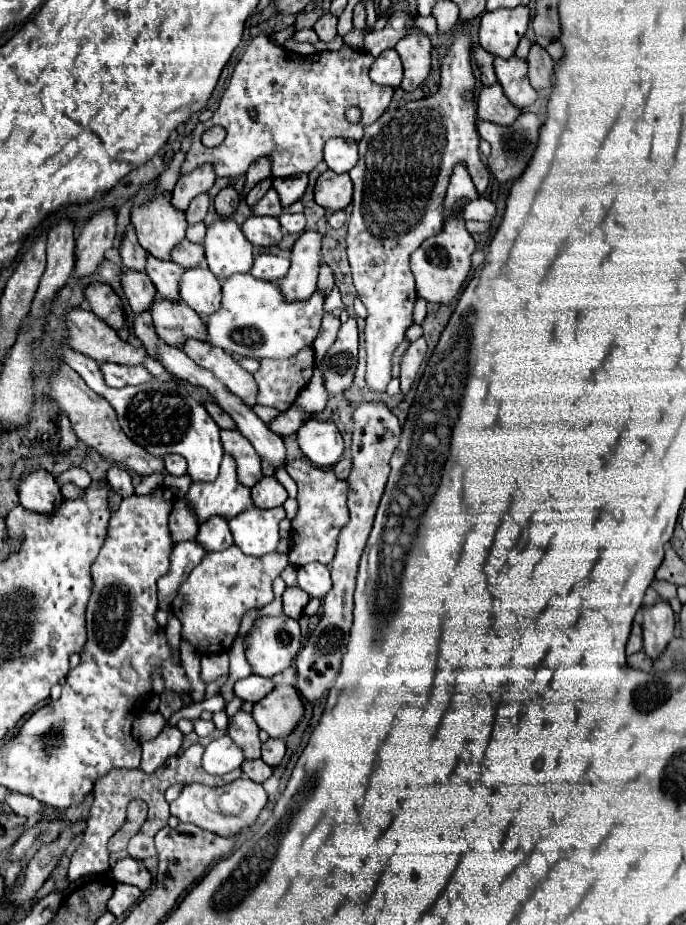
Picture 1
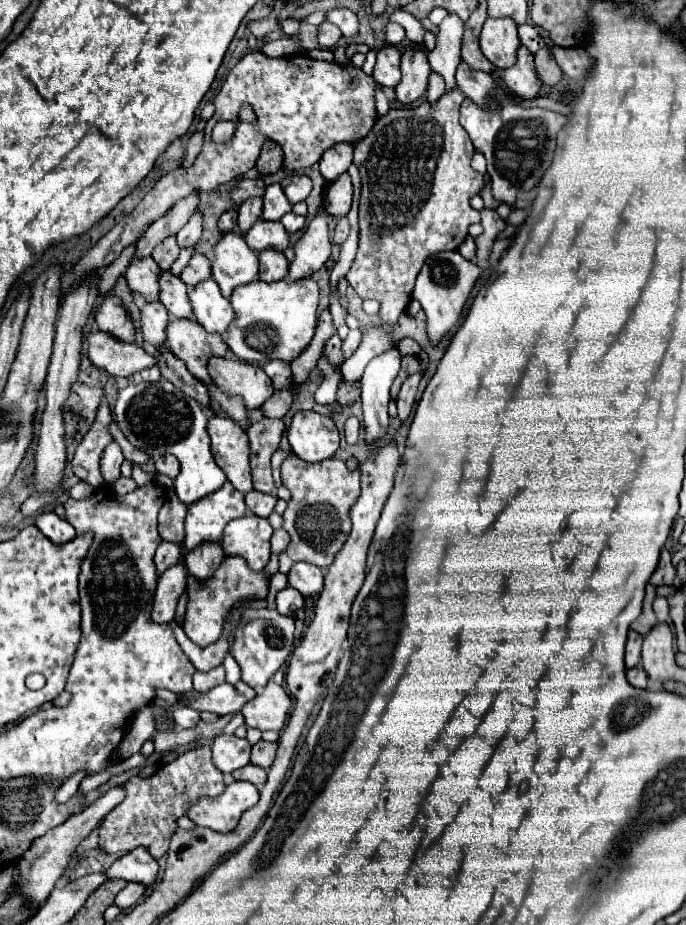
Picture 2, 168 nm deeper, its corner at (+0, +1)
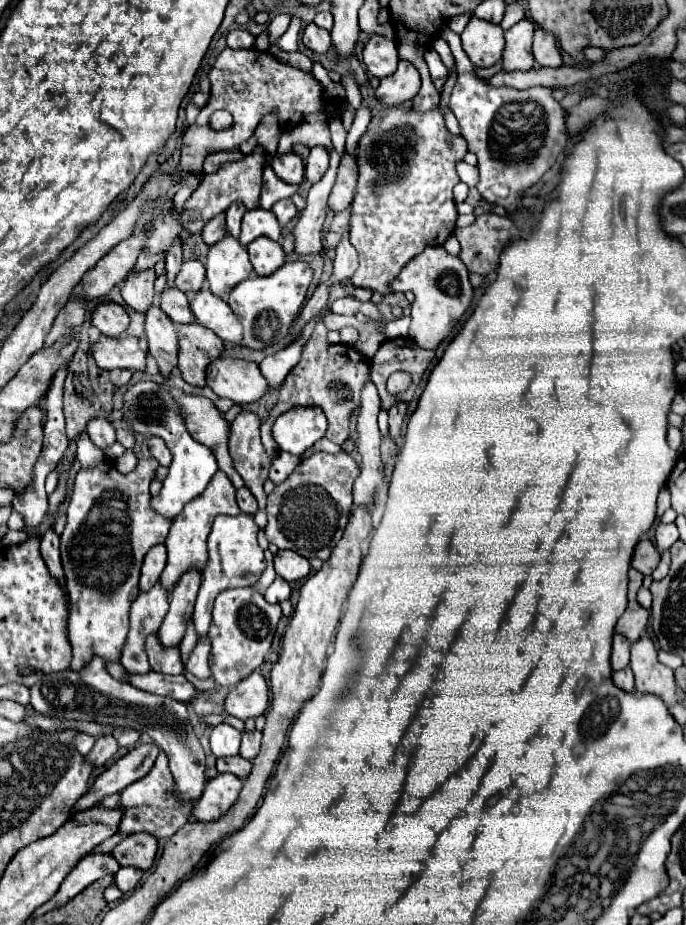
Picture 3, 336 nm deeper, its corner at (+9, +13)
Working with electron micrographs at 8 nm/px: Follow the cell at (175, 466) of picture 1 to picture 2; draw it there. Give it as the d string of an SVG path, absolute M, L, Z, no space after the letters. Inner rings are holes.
M171 454L159 456L159 458L155 460L155 466L157 466L157 472L159 472L159 474L165 474L165 476L169 476L169 478L175 478L175 476L179 474L179 462L177 462L177 458L171 456Z

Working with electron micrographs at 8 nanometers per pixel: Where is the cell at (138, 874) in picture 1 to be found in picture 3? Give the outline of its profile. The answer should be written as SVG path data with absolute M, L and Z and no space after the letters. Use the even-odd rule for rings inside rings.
M138 832L116 844L112 856L120 866L136 866L140 870L148 870L154 864L156 848L156 840L150 834Z

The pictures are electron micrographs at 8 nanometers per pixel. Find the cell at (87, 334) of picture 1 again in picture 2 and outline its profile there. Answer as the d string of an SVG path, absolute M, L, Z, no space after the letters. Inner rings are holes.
M91 332L87 342L89 360L97 368L107 370L113 378L127 378L157 364L157 360L151 354L147 354L141 346L119 342L107 332Z

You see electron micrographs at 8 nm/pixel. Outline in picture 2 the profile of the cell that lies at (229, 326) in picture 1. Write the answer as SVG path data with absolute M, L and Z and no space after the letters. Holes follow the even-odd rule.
M301 278L299 282L279 280L271 284L255 280L239 286L231 296L231 304L235 320L225 334L225 342L239 360L249 364L269 360L291 362L309 346L315 334L319 288L313 278Z

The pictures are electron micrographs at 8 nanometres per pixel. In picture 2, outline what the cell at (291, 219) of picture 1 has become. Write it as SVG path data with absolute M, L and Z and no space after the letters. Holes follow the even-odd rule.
M289 212L289 214L285 214L285 216L281 218L281 224L285 226L287 232L297 232L297 230L301 230L301 228L305 226L305 218Z

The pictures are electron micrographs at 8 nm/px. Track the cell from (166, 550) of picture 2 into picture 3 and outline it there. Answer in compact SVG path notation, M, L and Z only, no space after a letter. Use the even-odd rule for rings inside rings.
M156 544L144 556L142 576L140 576L140 590L150 590L150 586L154 586L154 582L160 578L164 566L166 566L166 546Z

